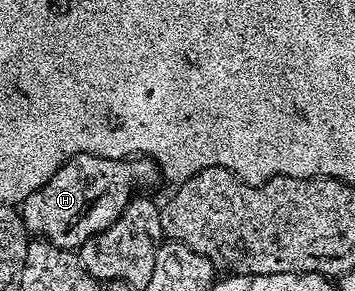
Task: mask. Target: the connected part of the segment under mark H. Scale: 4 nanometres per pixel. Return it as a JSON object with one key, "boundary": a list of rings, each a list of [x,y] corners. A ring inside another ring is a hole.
{"boundary":[[[78,154],[60,164],[57,172],[53,172],[53,176],[49,176],[37,192],[21,203],[23,222],[36,239],[75,252],[87,238],[109,228],[109,224],[113,224],[113,220],[117,220],[117,216],[129,205],[136,191],[146,191],[143,190],[146,186],[153,185],[160,178],[159,167],[146,156],[120,160]]]}

